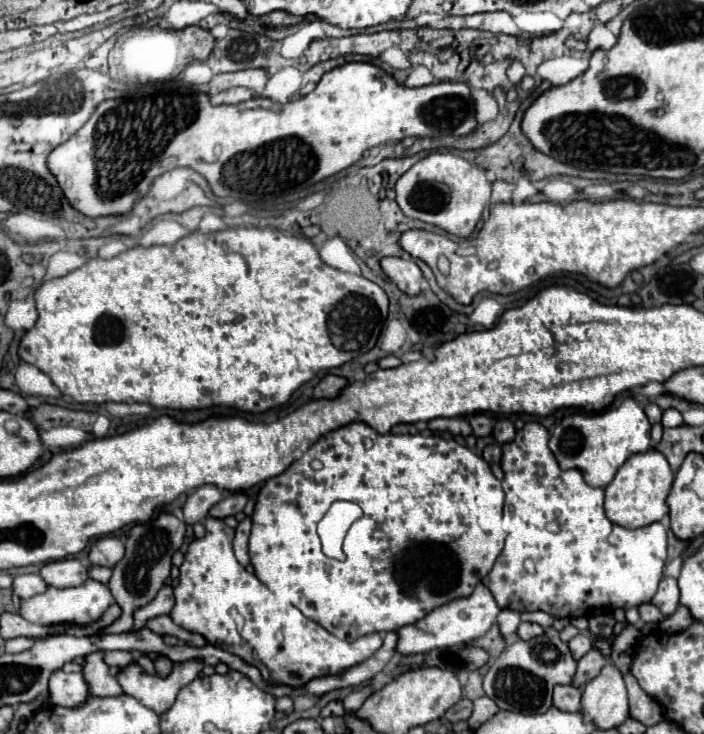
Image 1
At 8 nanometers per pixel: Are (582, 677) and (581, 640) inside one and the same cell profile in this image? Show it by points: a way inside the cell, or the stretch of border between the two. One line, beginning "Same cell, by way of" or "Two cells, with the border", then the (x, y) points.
Two cells, with the border (577, 661), (580, 660), (582, 656), (585, 656), (593, 648), (593, 646)

